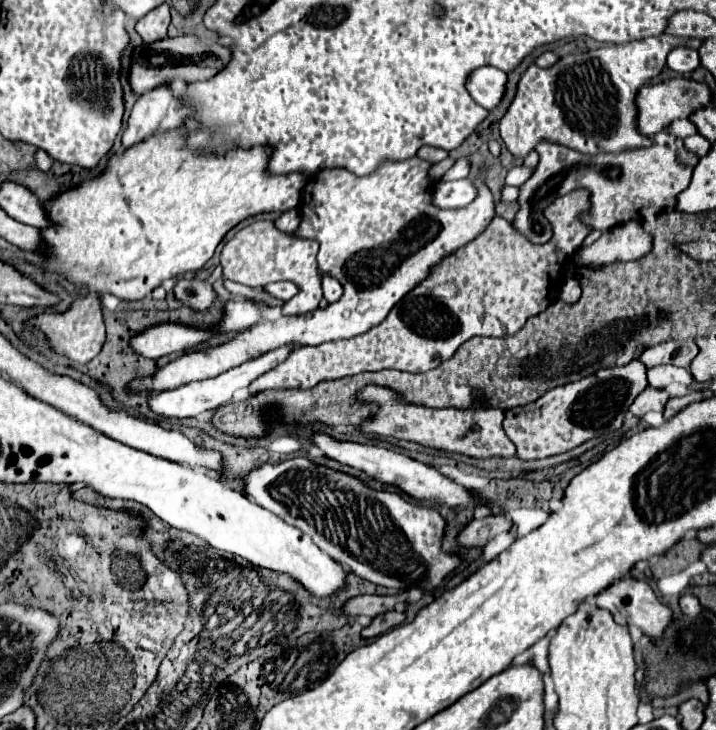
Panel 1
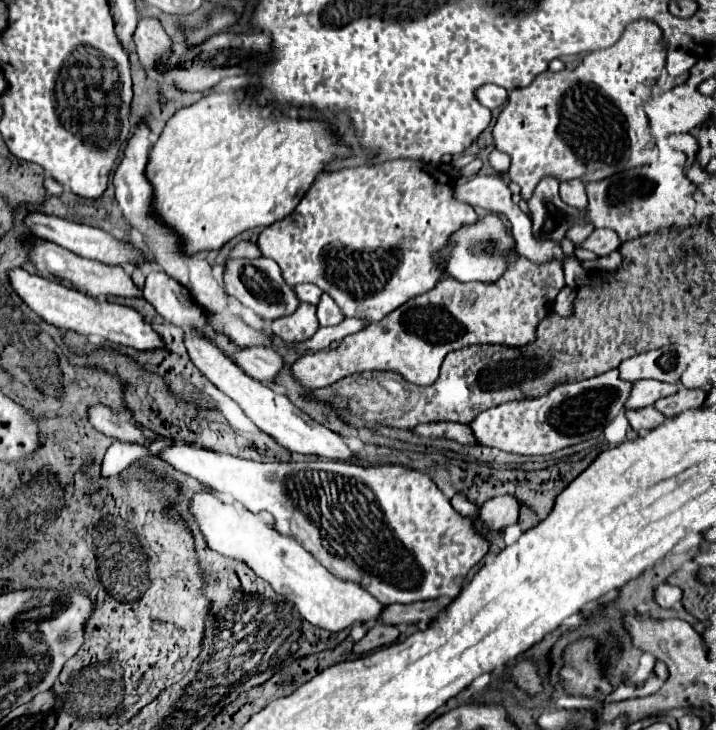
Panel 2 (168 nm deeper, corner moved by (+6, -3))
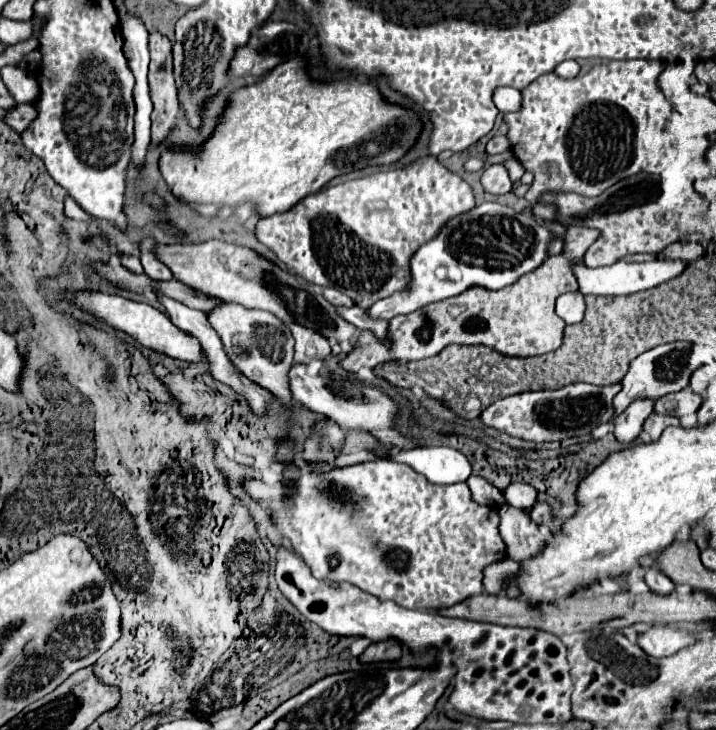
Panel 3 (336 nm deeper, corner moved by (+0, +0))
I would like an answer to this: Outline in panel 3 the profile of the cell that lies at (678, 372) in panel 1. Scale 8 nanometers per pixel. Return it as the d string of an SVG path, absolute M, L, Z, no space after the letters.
M638 399L638 401L634 401L620 417L616 417L614 437L620 443L630 445L640 435L646 417L652 413L652 407L654 407L654 401L650 401L650 399Z

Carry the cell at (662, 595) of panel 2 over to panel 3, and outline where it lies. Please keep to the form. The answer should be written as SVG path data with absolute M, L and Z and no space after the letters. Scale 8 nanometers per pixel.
M644 567L644 581L646 585L654 591L654 593L660 593L660 595L668 595L674 591L674 583L660 571L652 569L652 567Z

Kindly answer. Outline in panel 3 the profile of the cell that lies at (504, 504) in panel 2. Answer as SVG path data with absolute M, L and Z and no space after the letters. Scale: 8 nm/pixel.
M512 483L504 489L506 503L516 509L530 509L536 501L536 495L538 491L528 483Z

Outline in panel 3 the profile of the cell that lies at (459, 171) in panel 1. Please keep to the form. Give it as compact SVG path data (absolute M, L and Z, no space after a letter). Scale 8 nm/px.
M494 135L494 137L486 143L486 153L488 153L488 155L504 153L508 147L510 147L510 141L506 139L506 135Z

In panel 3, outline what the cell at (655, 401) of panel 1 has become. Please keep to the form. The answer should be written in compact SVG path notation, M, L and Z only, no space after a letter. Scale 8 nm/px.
M652 413L648 419L646 419L646 423L644 423L644 433L652 439L652 441L656 441L660 435L662 435L662 431L666 429L666 427L670 427L670 425L682 425L680 423L680 419L676 419L676 417L666 417L666 415L656 415L656 413Z

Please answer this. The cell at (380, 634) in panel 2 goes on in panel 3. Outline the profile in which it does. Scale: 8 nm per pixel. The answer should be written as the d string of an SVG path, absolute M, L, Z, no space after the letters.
M380 641L380 643L372 643L362 655L360 655L360 663L394 663L402 657L402 649L398 647L398 643L394 641Z

